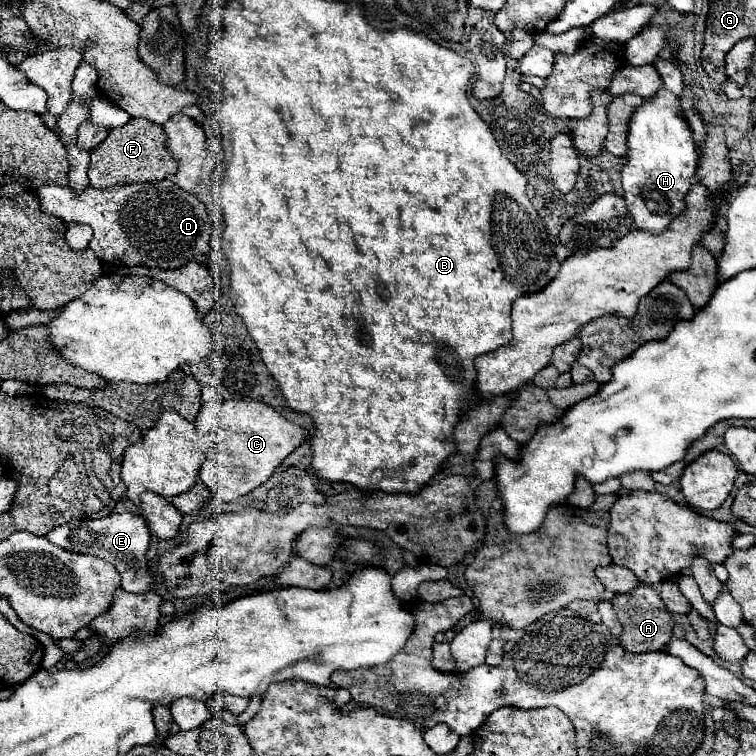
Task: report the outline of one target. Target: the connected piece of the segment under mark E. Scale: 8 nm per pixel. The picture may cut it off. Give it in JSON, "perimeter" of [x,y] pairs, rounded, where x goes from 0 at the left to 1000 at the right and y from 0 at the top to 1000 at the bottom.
{"perimeter":[[[149,679],[136,687],[104,687],[102,692],[86,692],[75,700],[70,700],[62,713],[73,718],[81,726],[89,726],[94,731],[112,731],[123,737],[134,737],[152,747],[152,753],[160,761],[163,779],[171,784],[192,784],[202,779],[205,763],[197,755],[194,742],[194,726],[200,716],[200,705],[189,689],[187,681],[176,679]]]}

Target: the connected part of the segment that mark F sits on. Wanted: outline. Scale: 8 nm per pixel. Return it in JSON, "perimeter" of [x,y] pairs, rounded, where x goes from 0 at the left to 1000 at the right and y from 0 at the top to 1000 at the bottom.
{"perimeter":[[[171,157],[163,168],[152,168],[144,173],[142,184],[131,189],[120,200],[118,213],[118,239],[123,247],[149,247],[163,242],[184,242],[184,239],[213,239],[224,231],[234,229],[234,213],[224,205],[218,194],[218,171],[216,165],[205,165],[194,157]]]}

